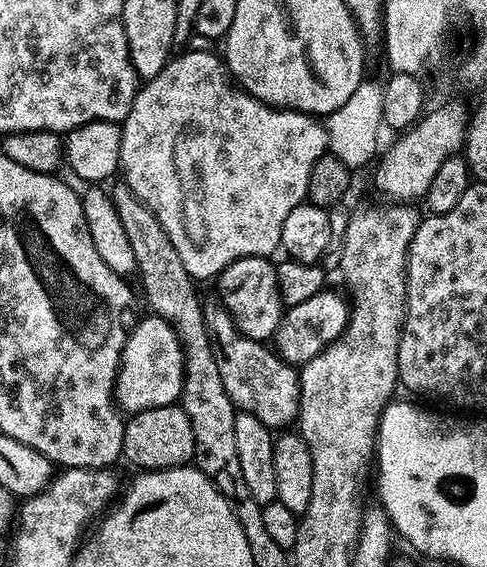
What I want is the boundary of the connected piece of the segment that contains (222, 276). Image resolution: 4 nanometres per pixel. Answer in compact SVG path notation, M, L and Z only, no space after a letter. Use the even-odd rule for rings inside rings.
M268 257L237 258L218 273L215 285L230 320L237 325L239 335L265 342L276 333L277 325L281 323L283 303L278 296L277 268Z

